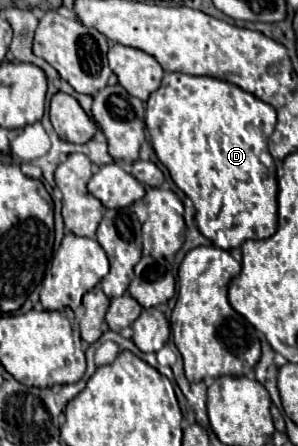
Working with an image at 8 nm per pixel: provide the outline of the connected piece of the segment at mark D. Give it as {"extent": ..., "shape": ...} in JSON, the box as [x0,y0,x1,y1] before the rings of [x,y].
{"extent":[146,73,278,249],"shape":[[[166,73],[162,79],[162,85],[158,91],[154,91],[148,99],[148,107],[146,107],[146,127],[148,133],[152,137],[152,147],[156,151],[156,157],[160,159],[162,165],[166,165],[166,169],[170,171],[172,181],[192,199],[194,207],[196,207],[196,221],[198,221],[198,229],[204,237],[208,237],[216,247],[220,249],[236,249],[240,247],[244,241],[248,239],[268,239],[276,233],[278,227],[278,203],[276,203],[276,195],[278,195],[278,179],[276,179],[276,165],[272,155],[268,153],[268,139],[276,127],[276,111],[260,101],[258,97],[254,97],[252,93],[240,89],[238,85],[214,79],[214,77],[194,77],[194,75],[186,75],[186,73]]]}

